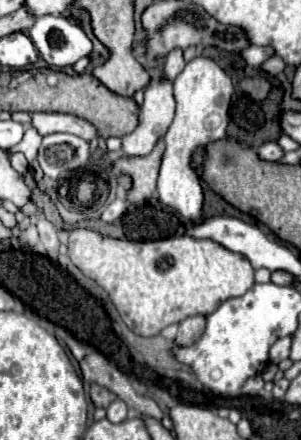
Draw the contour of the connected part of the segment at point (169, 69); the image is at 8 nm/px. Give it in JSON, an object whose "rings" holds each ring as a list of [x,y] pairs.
{"rings":[[[174,48],[170,50],[170,54],[166,56],[166,62],[164,62],[164,76],[168,80],[174,80],[182,70],[184,70],[184,58],[182,58],[182,48]]]}

